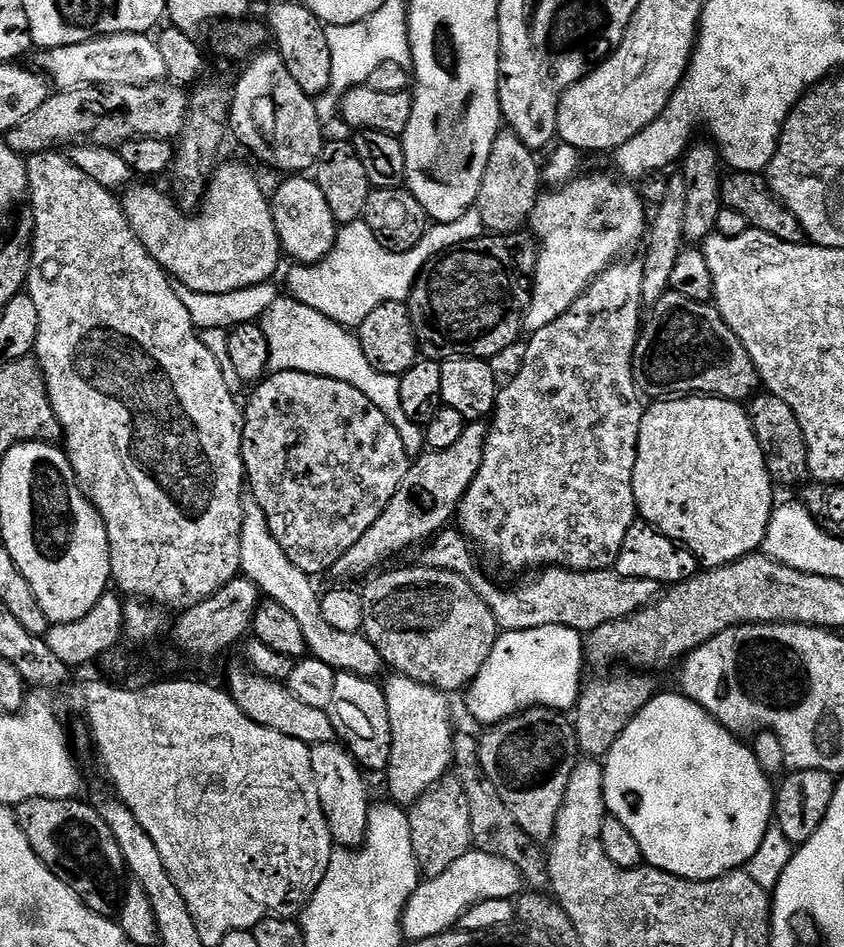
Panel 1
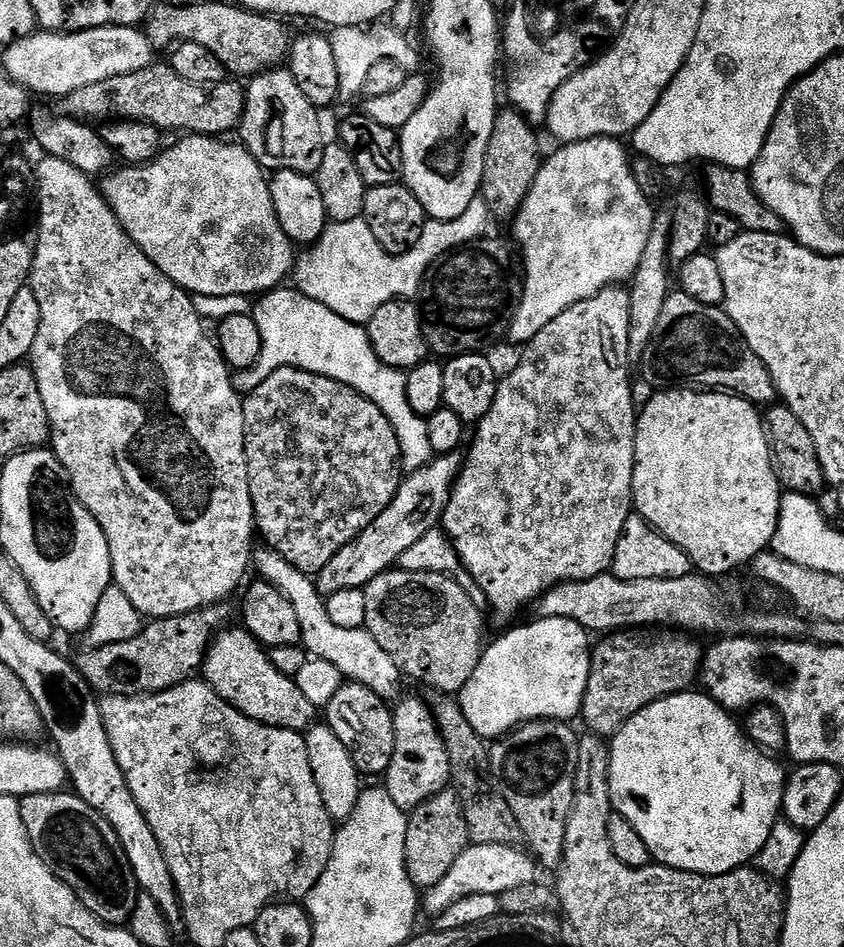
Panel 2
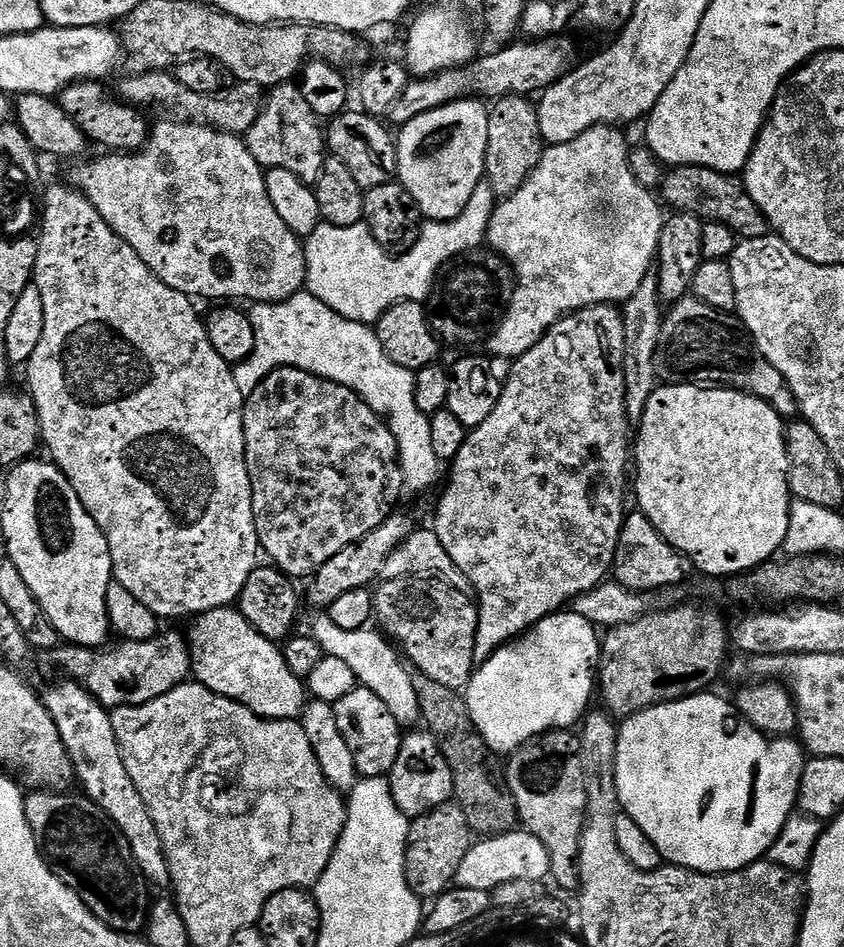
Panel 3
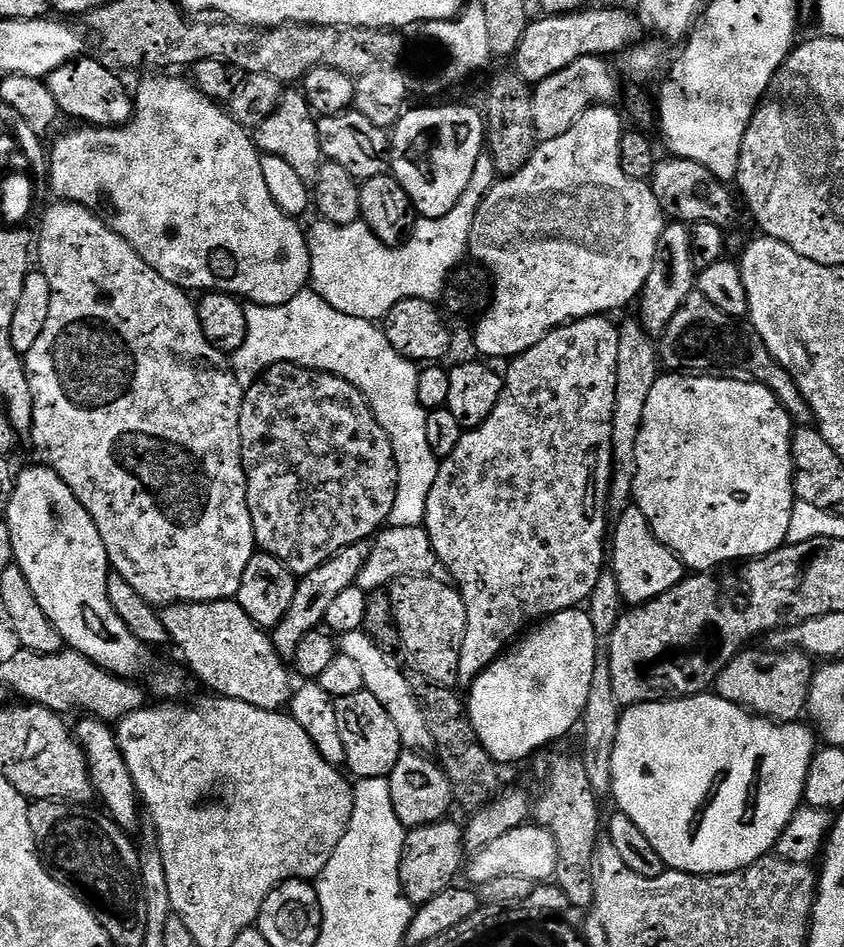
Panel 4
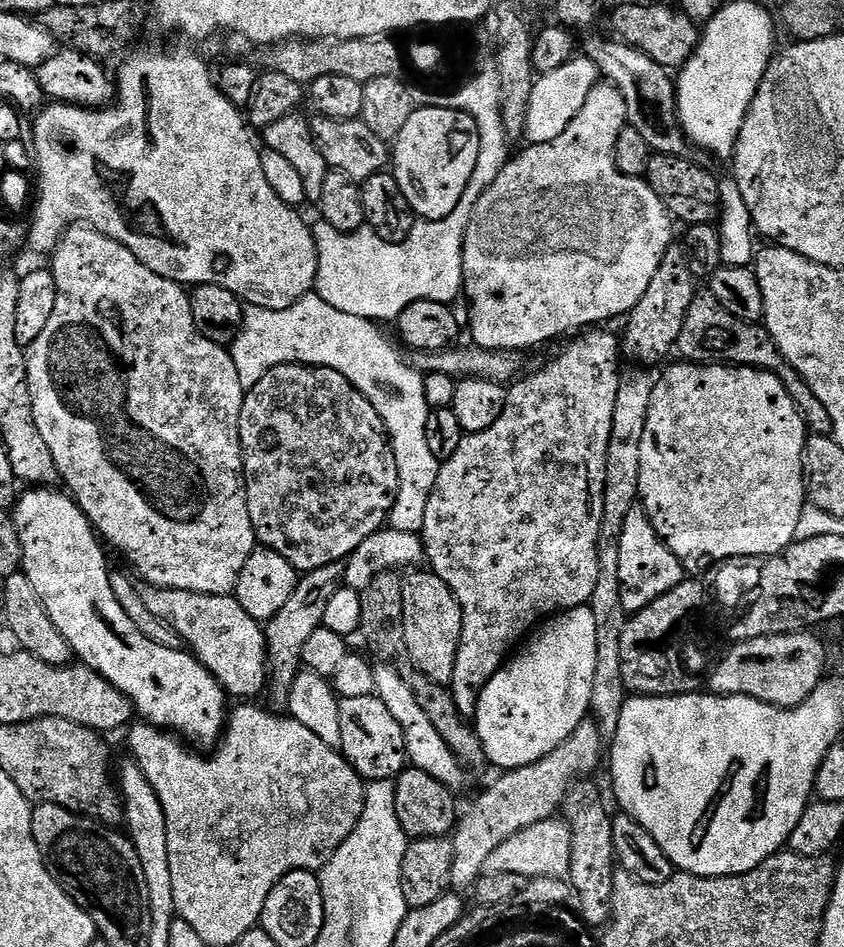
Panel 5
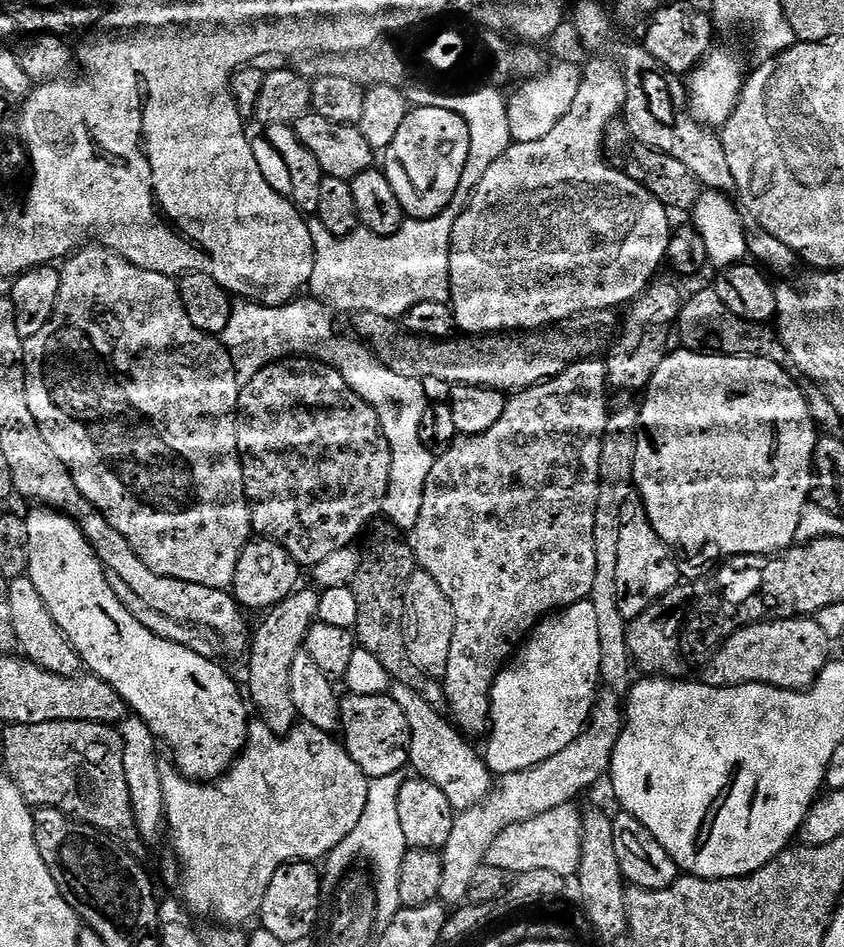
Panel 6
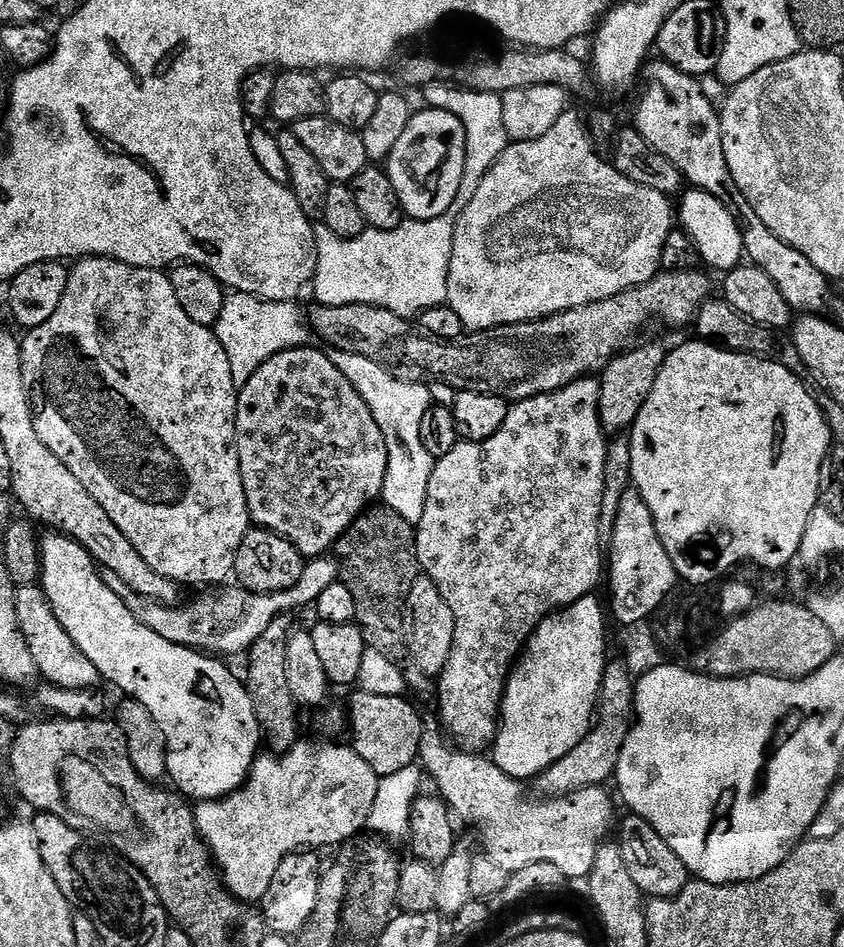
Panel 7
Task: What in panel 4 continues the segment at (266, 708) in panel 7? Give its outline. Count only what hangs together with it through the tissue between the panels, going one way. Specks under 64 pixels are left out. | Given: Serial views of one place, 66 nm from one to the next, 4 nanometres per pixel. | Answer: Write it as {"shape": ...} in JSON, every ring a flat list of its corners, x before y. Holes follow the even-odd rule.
{"shape":[[368,542,351,544,330,557,322,566,299,577,289,609,283,615,282,622,276,624,270,632,272,645,274,650,278,650,281,660,291,662,302,643,302,638,306,638,306,634,317,631,323,625,326,609,338,599,338,594,342,594,342,590,355,585,362,566,366,566,366,558,371,549,372,545]]}

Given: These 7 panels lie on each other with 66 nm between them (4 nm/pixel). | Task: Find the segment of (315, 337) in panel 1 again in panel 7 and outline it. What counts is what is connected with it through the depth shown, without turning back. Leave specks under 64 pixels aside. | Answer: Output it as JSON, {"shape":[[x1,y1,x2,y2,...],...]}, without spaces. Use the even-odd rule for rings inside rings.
{"shape":[[232,292,225,299,214,331,222,342,222,350,226,350,226,358,230,358,230,374,237,386,243,386,274,354,309,343,305,313,296,306,292,302,260,300,245,292],[333,351,331,357,334,366,338,366,342,374,346,374,346,378,358,390,366,406,370,406,374,422,378,422,382,430,382,438,388,451,383,503,394,513,401,515,406,522,412,525,419,524,422,510,426,510,426,490,430,486,430,474,434,463,426,446,422,446,420,437,422,414,426,414,426,410,433,405,429,385,402,382,386,370,382,370,382,366,370,362,370,358,362,358,358,354]]}

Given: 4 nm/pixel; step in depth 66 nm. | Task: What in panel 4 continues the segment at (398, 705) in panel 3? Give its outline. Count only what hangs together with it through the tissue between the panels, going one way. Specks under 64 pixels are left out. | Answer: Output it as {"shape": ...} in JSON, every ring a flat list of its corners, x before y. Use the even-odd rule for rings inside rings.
{"shape":[[364,630,343,633,339,637,338,648,343,656,358,662,358,667,362,670,364,691,374,694,374,698,382,702,386,714,390,714,395,728,398,729,401,745,414,752,427,753,433,747,430,726,426,726,426,714,422,714,420,703,416,700,416,692,410,686,405,669,400,669,392,661,393,657,383,648,379,648]]}

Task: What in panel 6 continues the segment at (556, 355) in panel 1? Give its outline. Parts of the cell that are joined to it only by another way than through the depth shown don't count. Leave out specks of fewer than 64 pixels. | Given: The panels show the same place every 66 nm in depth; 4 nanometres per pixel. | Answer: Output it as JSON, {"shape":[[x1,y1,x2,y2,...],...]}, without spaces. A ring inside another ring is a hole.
{"shape":[[603,359,583,360,570,366,562,374,552,380,544,380,515,393,509,399,506,410,486,434,477,436,457,435,456,441,442,455,435,457,430,470,430,478,426,478,426,490,422,494,422,514,418,514,418,522,414,529,415,559,419,571,430,574,438,586,442,586,442,594,450,598,456,615,454,626,454,642,450,642,450,662,446,666,446,674,442,677,444,698,447,711,454,721,455,727,465,737,487,737,490,732,492,718,492,687,498,674,513,659,514,650,525,643,526,637,541,619,561,608,568,608,580,600,589,599,594,584,597,559,594,552,595,512,598,510,599,498,599,463,602,455,603,436,606,434,607,420,610,415,608,408,608,365]]}

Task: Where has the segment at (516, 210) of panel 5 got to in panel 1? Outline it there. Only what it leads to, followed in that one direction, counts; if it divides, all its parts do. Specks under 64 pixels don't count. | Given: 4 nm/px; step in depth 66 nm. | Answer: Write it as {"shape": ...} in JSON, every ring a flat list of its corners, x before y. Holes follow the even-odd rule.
{"shape":[[584,174,555,190,545,191,537,200,530,232,536,237,540,253,532,304,524,316,525,333,542,330,542,326,550,326,550,322,566,314,577,298,625,255,627,248,645,239,646,204,631,183,616,180]]}

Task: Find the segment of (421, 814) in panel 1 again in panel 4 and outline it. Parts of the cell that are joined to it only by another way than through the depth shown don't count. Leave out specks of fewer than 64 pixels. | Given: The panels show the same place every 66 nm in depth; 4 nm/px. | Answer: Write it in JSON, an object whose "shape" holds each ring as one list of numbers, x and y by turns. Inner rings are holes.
{"shape":[[452,818,434,822,430,826,418,826,405,835,400,859,400,885,406,898,414,906,430,902,442,890,457,883,456,875,461,875,466,864,464,828,456,825]]}

